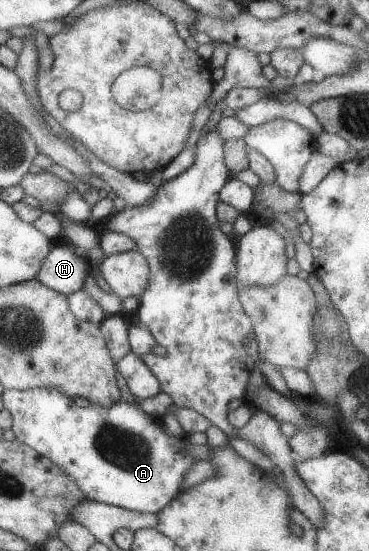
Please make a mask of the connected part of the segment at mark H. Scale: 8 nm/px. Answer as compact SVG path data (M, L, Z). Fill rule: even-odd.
M58 245L50 248L35 278L44 286L67 296L83 289L89 271L88 260L79 254L79 250L71 245Z

